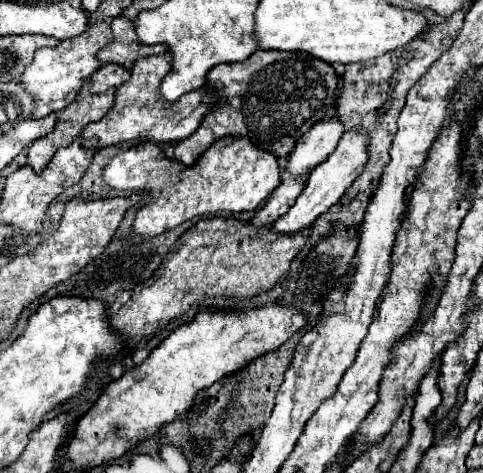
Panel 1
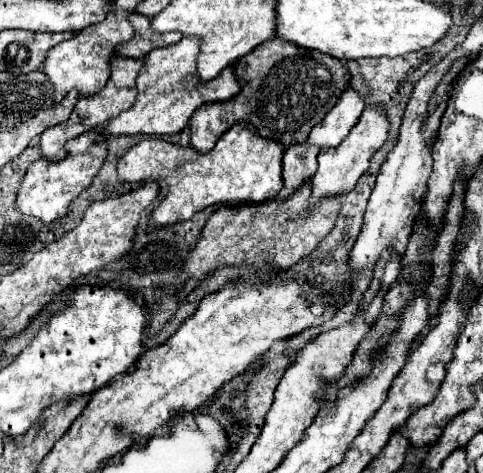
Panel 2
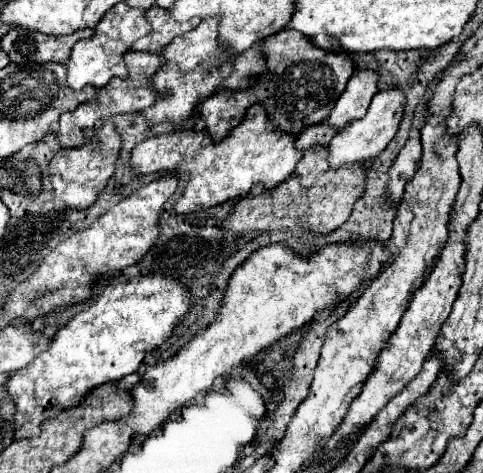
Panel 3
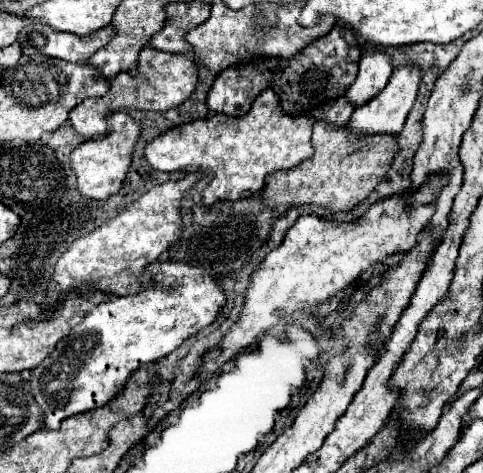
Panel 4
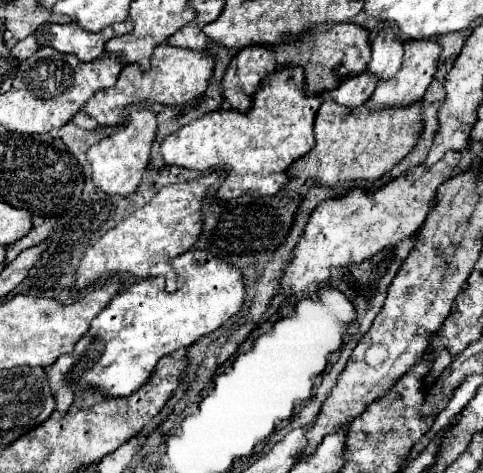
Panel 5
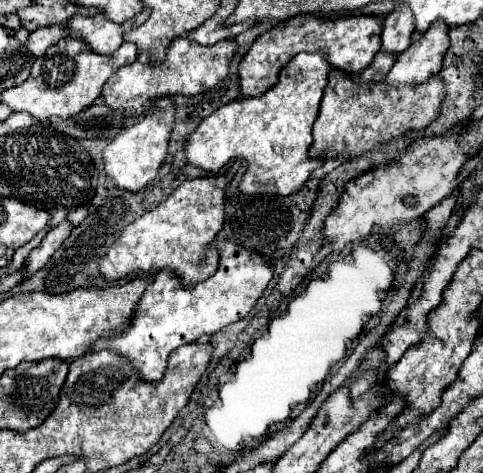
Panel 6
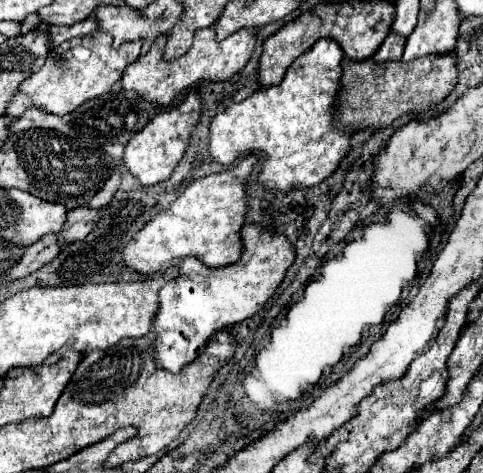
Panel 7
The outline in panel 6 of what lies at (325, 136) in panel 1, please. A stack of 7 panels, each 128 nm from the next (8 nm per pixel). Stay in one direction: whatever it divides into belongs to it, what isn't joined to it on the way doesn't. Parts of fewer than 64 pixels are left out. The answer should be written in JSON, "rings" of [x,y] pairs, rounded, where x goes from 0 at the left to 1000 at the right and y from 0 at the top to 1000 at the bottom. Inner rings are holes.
{"rings":[[[820,8],[816,25],[795,38],[791,106],[807,110],[816,118],[828,118],[849,97],[853,68],[857,68],[853,25],[845,17],[836,17],[832,8]]]}

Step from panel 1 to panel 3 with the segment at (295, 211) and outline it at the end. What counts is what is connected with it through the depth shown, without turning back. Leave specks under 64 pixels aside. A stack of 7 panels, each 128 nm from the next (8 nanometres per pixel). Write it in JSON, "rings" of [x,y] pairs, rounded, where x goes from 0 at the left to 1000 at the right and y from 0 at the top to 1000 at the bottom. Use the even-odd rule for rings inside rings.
{"rings":[[[795,190],[770,207],[770,220],[749,254],[725,258],[708,279],[700,279],[679,304],[679,342],[696,359],[712,347],[758,347],[774,338],[816,292],[836,237],[836,203],[824,190]]]}

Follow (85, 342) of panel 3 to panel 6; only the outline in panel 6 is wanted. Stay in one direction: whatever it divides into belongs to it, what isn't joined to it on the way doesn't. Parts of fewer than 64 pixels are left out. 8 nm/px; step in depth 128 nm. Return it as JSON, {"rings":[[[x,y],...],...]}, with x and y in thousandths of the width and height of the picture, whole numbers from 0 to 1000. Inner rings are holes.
{"rings":[[[484,512],[460,520],[443,516],[443,524],[455,533],[455,554],[451,571],[431,592],[402,605],[377,605],[352,571],[331,571],[286,634],[265,693],[232,710],[211,710],[186,732],[182,744],[240,744],[282,774],[298,808],[327,808],[340,795],[344,761],[356,740],[377,727],[398,727],[414,710],[435,710],[455,693],[513,668],[513,660],[526,651],[530,634],[555,605],[563,567],[526,529],[509,529],[501,520],[489,520]]]}

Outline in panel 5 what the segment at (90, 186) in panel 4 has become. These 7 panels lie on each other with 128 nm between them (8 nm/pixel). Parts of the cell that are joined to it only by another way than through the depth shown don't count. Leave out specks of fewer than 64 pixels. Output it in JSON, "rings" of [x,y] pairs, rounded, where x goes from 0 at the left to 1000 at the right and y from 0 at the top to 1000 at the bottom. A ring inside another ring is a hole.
{"rings":[[[269,228],[265,249],[261,249],[261,271],[248,271],[232,288],[186,309],[178,321],[178,334],[190,355],[190,389],[199,393],[199,402],[211,402],[228,414],[273,410],[286,397],[294,368],[302,364],[302,351],[311,338],[311,304],[319,296],[319,283],[323,283],[319,237],[298,233],[298,228]]]}

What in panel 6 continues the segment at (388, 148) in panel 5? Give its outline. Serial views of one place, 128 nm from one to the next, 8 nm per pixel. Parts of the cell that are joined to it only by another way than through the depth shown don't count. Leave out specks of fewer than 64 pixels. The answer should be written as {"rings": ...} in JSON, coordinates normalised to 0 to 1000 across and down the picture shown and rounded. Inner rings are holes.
{"rings":[[[683,148],[679,182],[675,182],[671,207],[667,207],[667,224],[663,224],[658,249],[650,258],[650,300],[642,309],[642,334],[704,334],[704,330],[712,330],[712,342],[741,338],[758,321],[787,317],[791,309],[824,296],[828,288],[836,288],[853,275],[878,275],[882,266],[890,266],[911,237],[915,207],[919,207],[919,178],[915,178],[911,161],[894,161],[886,173],[878,173],[870,182],[807,186],[795,173],[741,182],[725,169],[725,156]]]}

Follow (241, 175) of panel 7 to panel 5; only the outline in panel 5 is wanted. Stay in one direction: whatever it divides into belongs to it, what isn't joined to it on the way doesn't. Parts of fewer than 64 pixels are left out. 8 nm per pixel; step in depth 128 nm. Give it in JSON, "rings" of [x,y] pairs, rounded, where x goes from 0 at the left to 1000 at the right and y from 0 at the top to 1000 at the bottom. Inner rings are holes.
{"rings":[[[435,368],[377,389],[340,393],[298,440],[273,448],[265,461],[240,474],[240,482],[228,482],[207,507],[199,507],[199,516],[178,524],[174,545],[157,571],[157,609],[178,609],[219,579],[269,579],[273,588],[296,590],[337,584],[344,613],[364,613],[364,579],[356,575],[352,550],[389,533],[410,507],[418,486],[418,419],[443,381],[447,372]]]}

